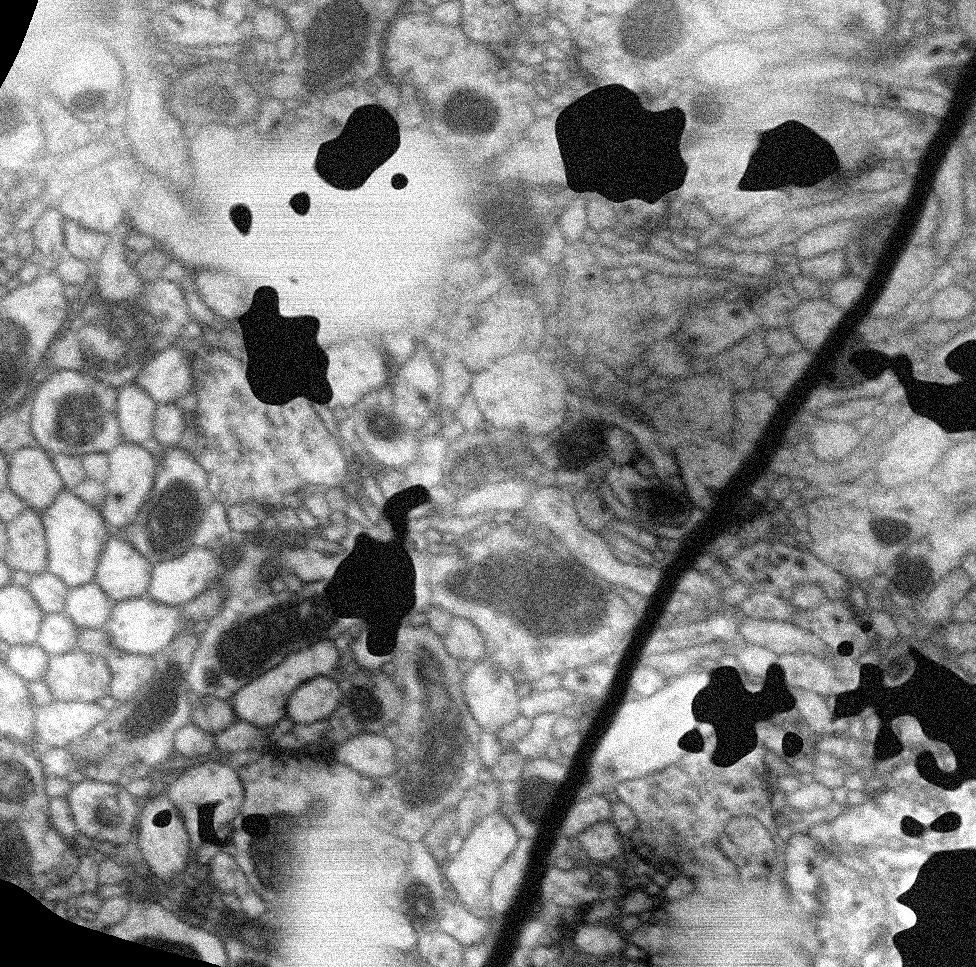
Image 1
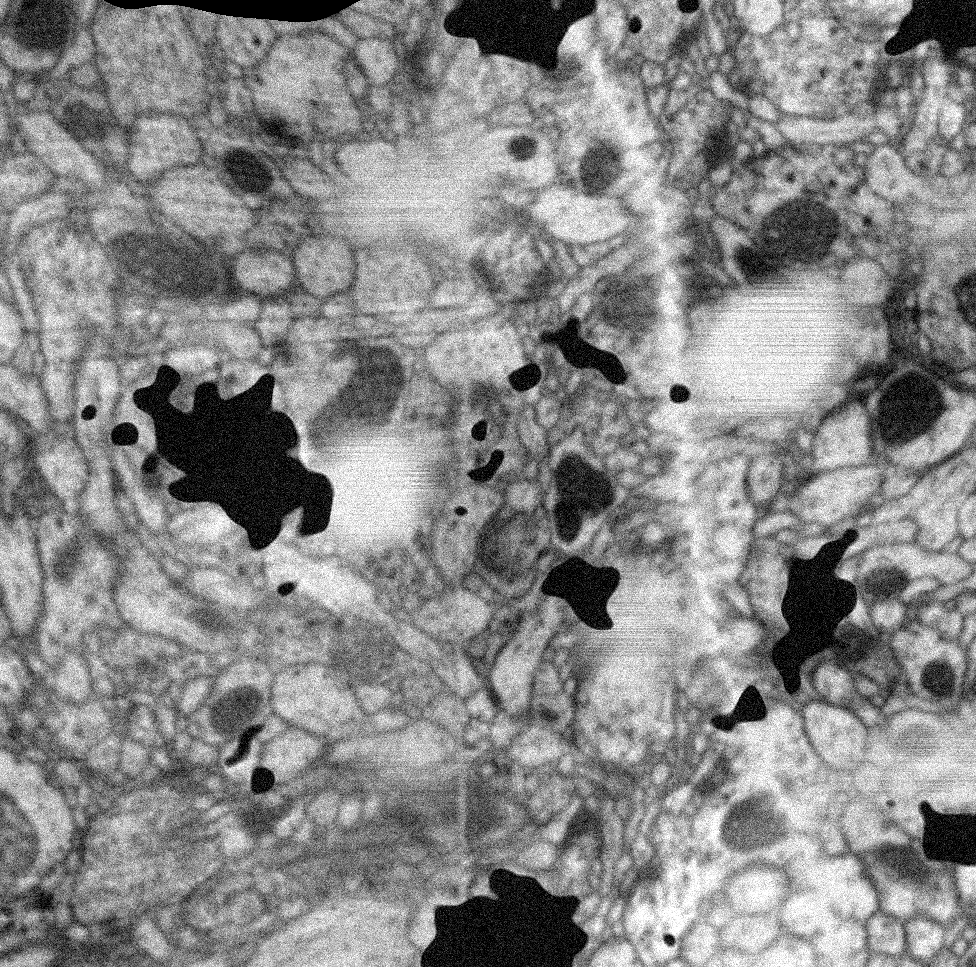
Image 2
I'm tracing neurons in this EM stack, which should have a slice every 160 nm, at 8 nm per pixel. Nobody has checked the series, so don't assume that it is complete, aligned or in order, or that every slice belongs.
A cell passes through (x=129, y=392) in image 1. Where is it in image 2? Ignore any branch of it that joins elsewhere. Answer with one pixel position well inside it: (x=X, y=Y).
(x=703, y=942)

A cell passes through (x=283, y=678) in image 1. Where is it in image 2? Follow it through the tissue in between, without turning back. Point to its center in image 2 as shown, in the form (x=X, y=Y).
(x=839, y=735)

